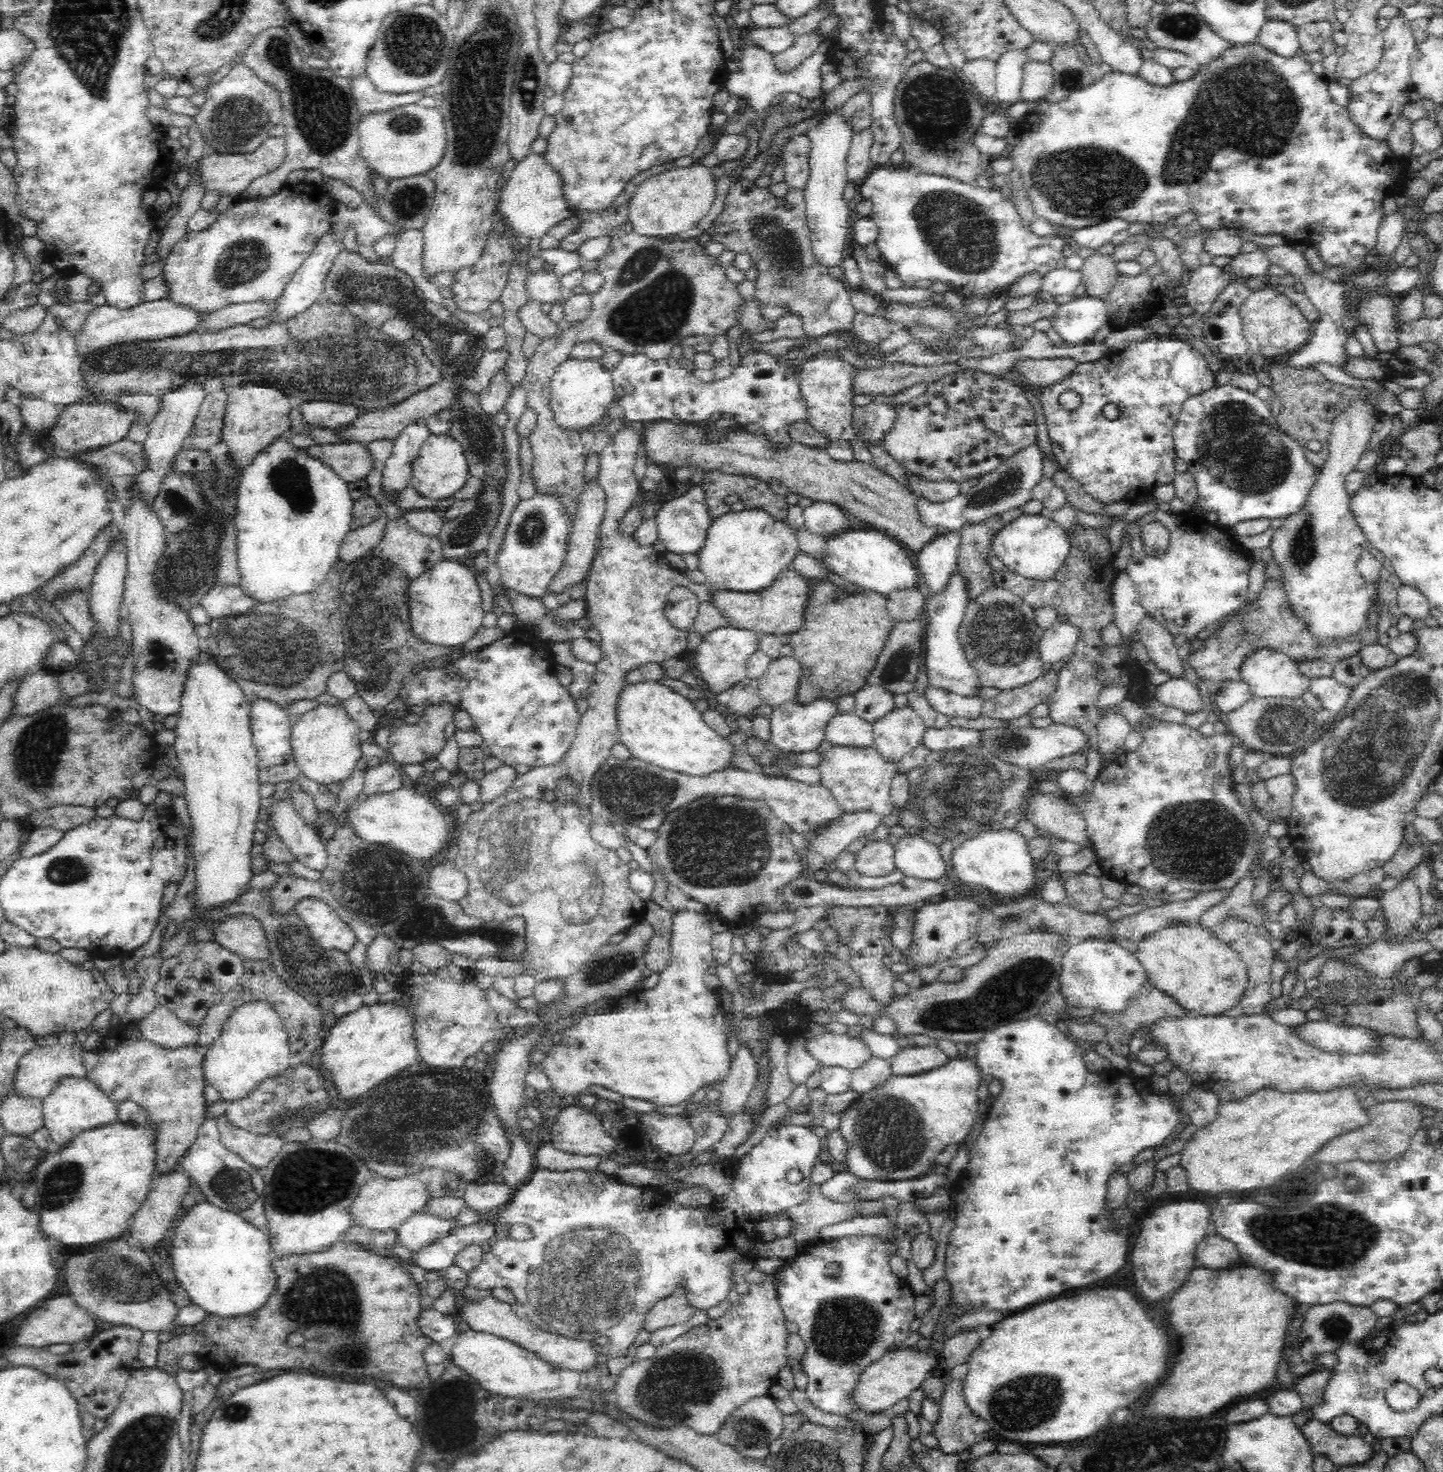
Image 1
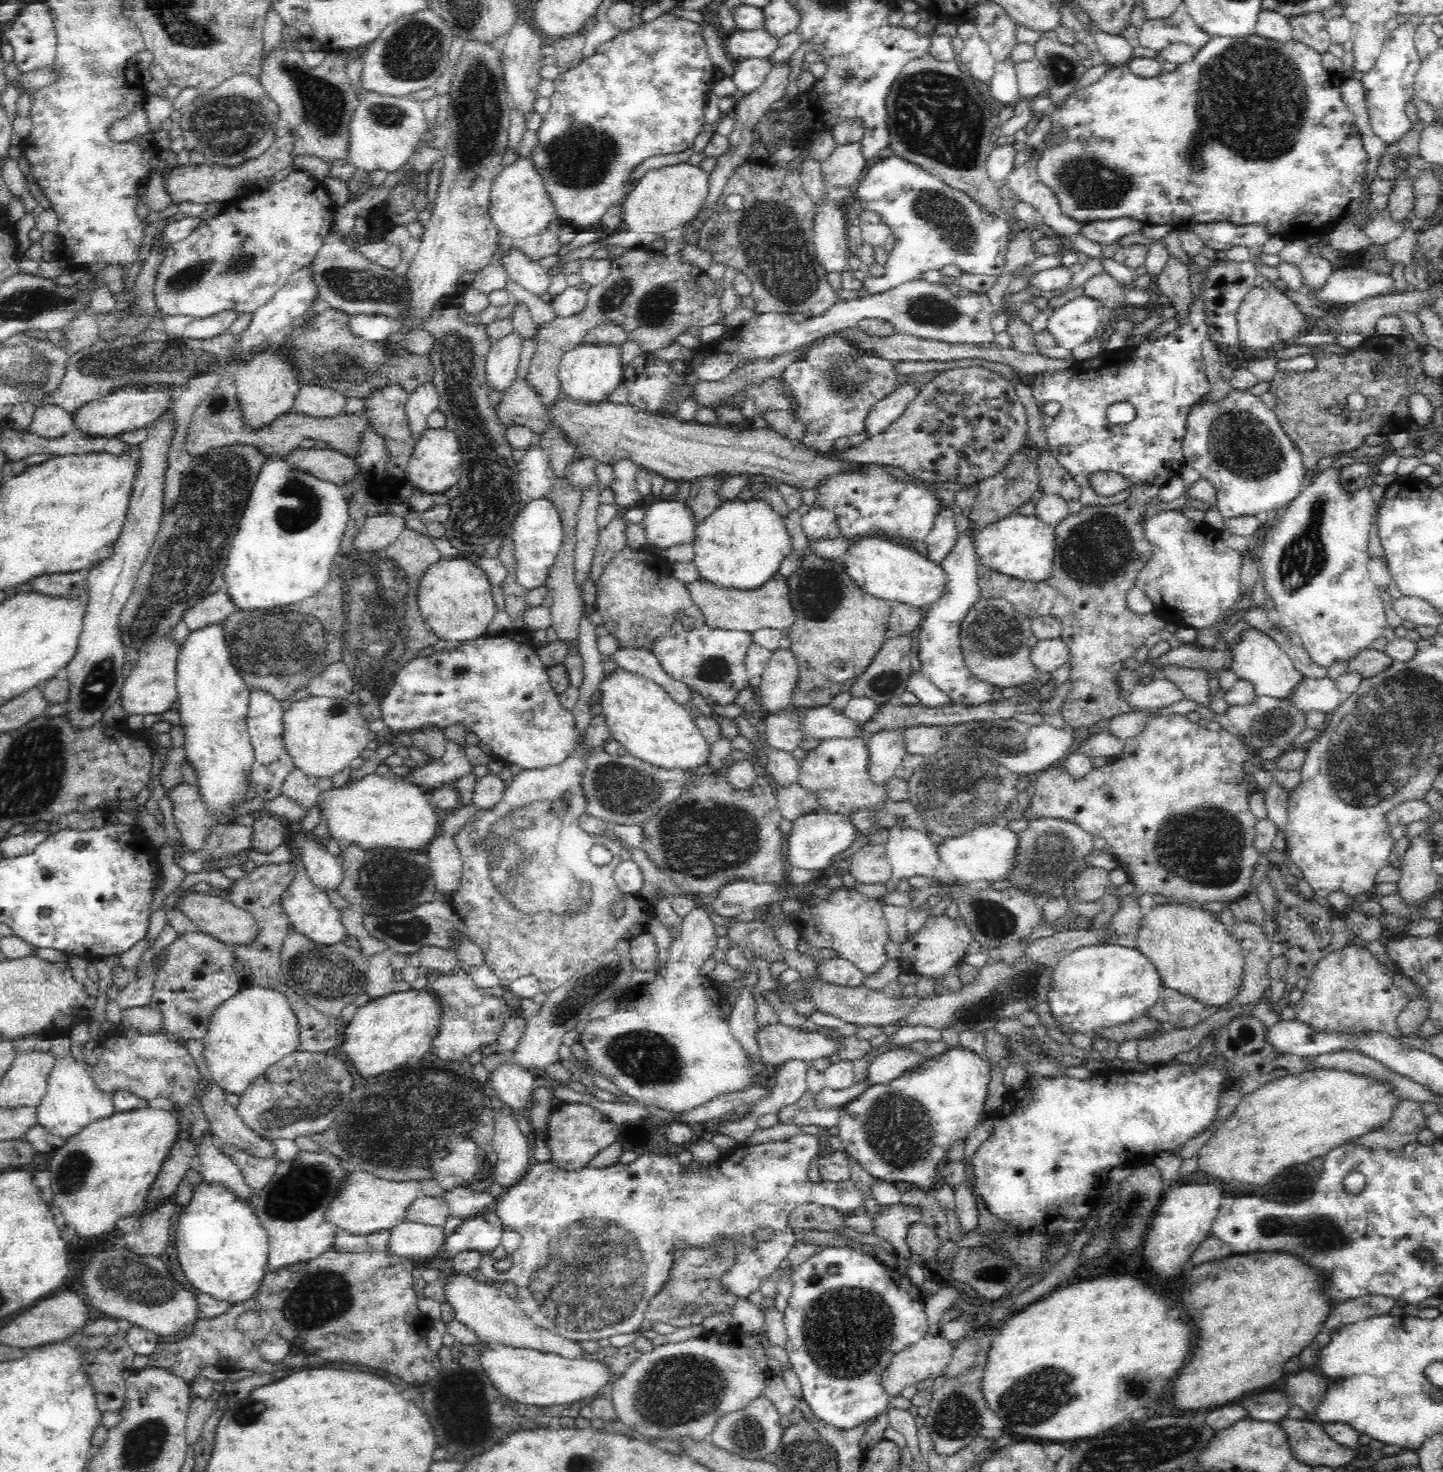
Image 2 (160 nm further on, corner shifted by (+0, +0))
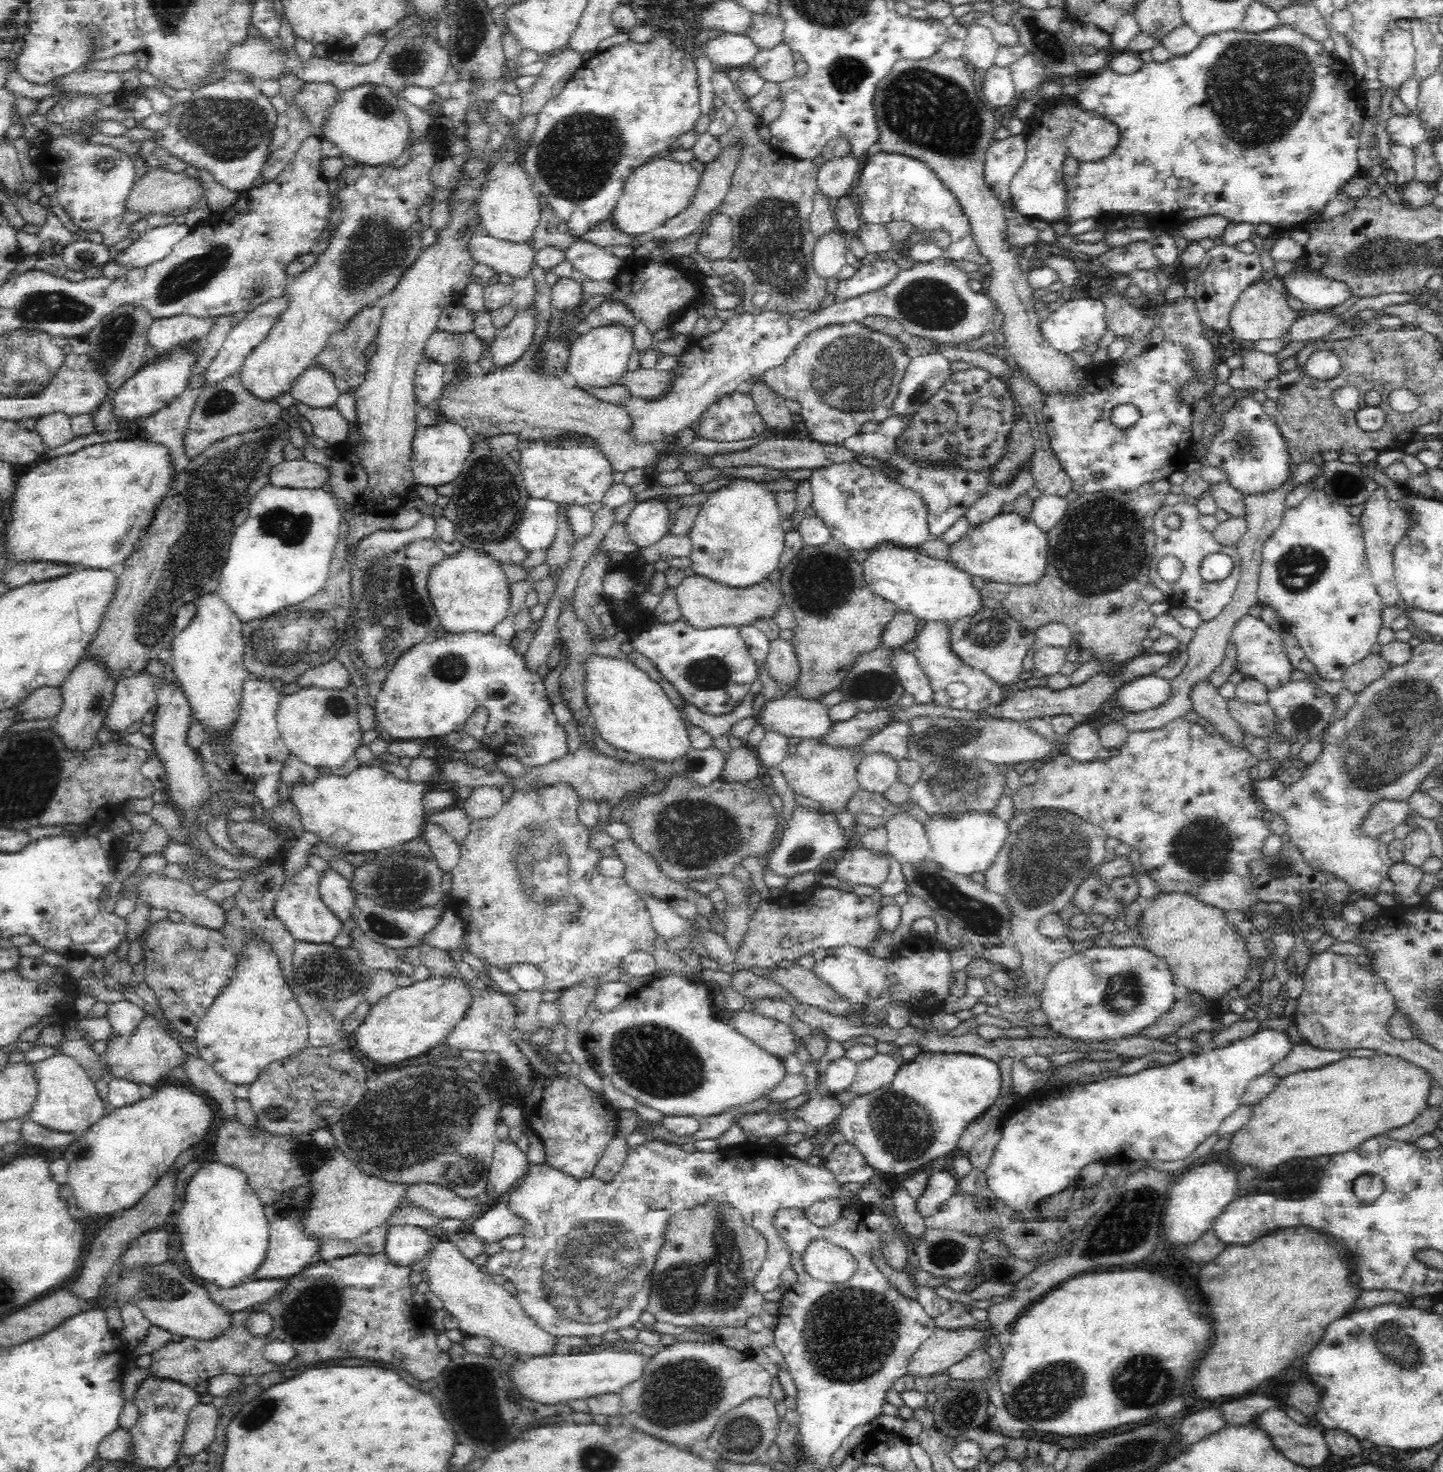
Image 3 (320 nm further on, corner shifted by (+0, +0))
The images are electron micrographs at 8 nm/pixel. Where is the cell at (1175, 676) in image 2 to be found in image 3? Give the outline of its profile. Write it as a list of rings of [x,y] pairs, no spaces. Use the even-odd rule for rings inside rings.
[[[1208,679],[1198,682],[1190,690],[1190,703],[1199,717],[1213,725],[1217,733],[1224,734],[1235,746],[1243,746],[1244,732],[1230,717],[1227,700]]]

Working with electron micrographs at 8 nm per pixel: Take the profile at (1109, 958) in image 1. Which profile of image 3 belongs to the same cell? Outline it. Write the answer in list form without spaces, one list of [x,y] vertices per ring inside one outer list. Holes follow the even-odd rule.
[[[1139,943],[1127,947],[1096,945],[1052,967],[1040,990],[1040,1009],[1046,1014],[1049,1026],[1068,1038],[1086,1042],[1127,1038],[1168,1012],[1176,1000],[1174,988],[1166,963]]]

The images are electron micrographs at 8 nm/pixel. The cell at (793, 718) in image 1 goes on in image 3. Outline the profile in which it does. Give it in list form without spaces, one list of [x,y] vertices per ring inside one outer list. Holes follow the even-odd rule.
[[[765,730],[764,739],[758,745],[758,753],[754,756],[760,772],[768,768],[778,768],[787,757],[788,737],[776,730]]]

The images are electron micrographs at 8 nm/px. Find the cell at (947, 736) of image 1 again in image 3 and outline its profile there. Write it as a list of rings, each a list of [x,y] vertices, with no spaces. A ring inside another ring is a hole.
[[[896,722],[857,748],[865,756],[870,752],[884,752],[890,754],[893,760],[900,761],[909,757],[908,752],[912,737],[913,731],[909,722]]]

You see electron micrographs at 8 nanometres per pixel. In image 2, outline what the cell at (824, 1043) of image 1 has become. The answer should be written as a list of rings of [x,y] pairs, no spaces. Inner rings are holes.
[[[782,1023],[772,1024],[758,1030],[756,1039],[764,1064],[782,1064],[790,1059],[810,1062],[840,1054],[839,1043],[822,1029],[810,1032]]]

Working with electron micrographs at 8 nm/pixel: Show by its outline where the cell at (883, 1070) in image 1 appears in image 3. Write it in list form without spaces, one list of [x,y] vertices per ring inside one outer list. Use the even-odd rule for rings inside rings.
[[[814,1090],[807,1103],[796,1110],[782,1112],[782,1115],[790,1120],[792,1114],[797,1114],[798,1117],[802,1117],[806,1121],[806,1124],[813,1127],[824,1127],[833,1125],[842,1111],[842,1102],[834,1094],[833,1096],[824,1096]]]

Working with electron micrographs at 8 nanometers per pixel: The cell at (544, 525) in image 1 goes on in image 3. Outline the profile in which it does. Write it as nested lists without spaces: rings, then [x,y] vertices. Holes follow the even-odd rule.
[[[529,497],[516,529],[517,543],[528,555],[536,550],[548,550],[558,532],[557,503],[548,499]]]

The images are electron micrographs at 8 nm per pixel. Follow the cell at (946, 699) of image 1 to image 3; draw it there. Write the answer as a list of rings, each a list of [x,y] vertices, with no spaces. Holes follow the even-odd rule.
[[[903,648],[894,652],[894,668],[896,678],[901,683],[905,693],[914,697],[915,703],[932,704],[935,702],[929,679],[913,653]]]

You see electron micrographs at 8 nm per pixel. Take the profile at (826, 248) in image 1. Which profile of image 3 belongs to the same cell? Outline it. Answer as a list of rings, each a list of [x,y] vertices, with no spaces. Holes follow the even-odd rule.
[[[839,228],[830,230],[817,238],[813,249],[813,268],[816,275],[824,280],[836,278],[847,266],[846,248],[848,237]]]

